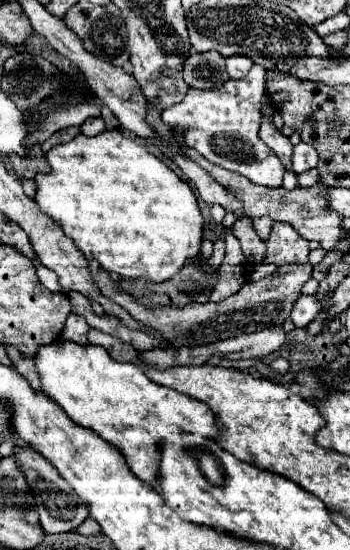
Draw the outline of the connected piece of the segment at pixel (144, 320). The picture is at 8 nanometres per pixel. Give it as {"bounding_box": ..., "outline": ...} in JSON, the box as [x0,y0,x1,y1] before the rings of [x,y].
{"bounding_box":[88,261,312,347],"outline":[[[88,261],[90,273],[100,287],[102,295],[124,307],[136,321],[140,321],[144,327],[154,329],[158,335],[162,335],[170,345],[174,347],[194,347],[194,345],[206,345],[214,341],[222,341],[228,337],[254,333],[260,329],[266,329],[270,325],[282,325],[286,317],[292,311],[292,305],[300,297],[302,285],[312,279],[312,265],[284,265],[274,275],[262,279],[262,281],[248,281],[238,293],[230,295],[228,299],[220,303],[190,303],[184,307],[174,305],[158,305],[158,307],[146,307],[140,301],[136,301],[128,291],[124,291],[118,281],[114,281],[108,271],[104,271],[96,261]]]}

